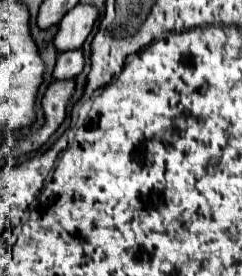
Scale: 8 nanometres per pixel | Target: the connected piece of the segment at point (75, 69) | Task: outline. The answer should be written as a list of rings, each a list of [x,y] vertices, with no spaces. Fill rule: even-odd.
[[[69,51],[57,57],[53,79],[73,79],[83,69],[83,51]]]

